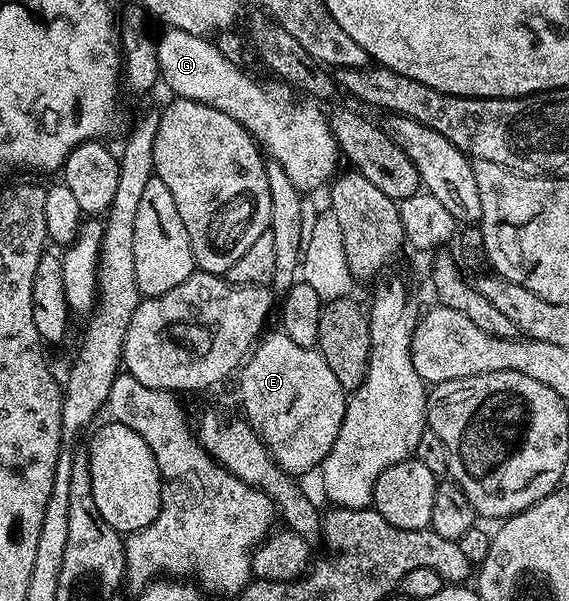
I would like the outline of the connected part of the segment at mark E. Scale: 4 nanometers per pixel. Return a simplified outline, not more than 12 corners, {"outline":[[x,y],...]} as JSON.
{"outline":[[281,330],[236,376],[244,416],[285,472],[315,471],[348,392]]}

